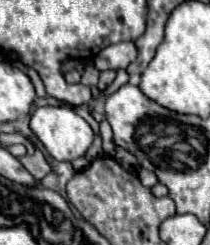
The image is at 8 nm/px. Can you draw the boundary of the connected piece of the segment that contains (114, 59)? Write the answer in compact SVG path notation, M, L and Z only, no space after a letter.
M122 41L122 43L112 43L108 47L104 47L96 57L94 57L94 65L100 71L106 69L126 69L134 59L136 59L136 45L134 41Z

